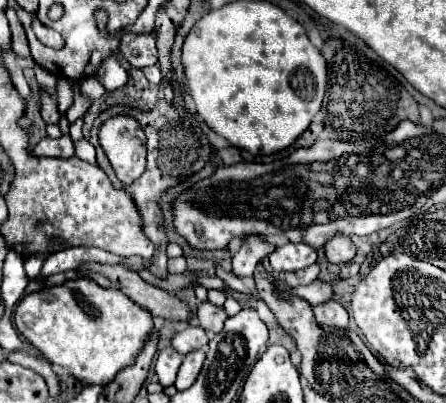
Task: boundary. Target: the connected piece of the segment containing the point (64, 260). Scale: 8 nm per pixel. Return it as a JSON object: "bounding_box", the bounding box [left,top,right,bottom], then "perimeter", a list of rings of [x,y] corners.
{"bounding_box":[41,248,143,276],"perimeter":[[[67,248],[67,250],[59,250],[51,256],[47,256],[43,268],[41,268],[41,276],[51,276],[51,274],[57,274],[57,272],[67,272],[67,270],[73,270],[77,268],[79,264],[85,264],[85,262],[97,262],[97,264],[131,264],[131,266],[137,266],[141,268],[143,266],[143,260],[133,256],[133,258],[119,258],[107,250],[101,250],[101,248]]]}

